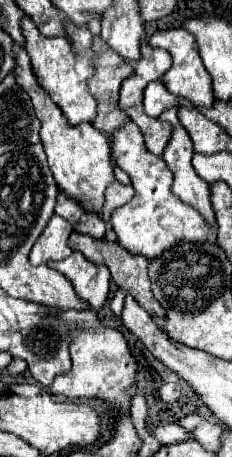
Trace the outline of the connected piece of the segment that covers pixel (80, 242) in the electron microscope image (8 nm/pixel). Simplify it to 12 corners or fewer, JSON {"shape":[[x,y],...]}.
{"shape":[[70,235],[94,265],[106,265],[114,283],[148,313],[166,317],[154,299],[148,261],[118,243]]}

